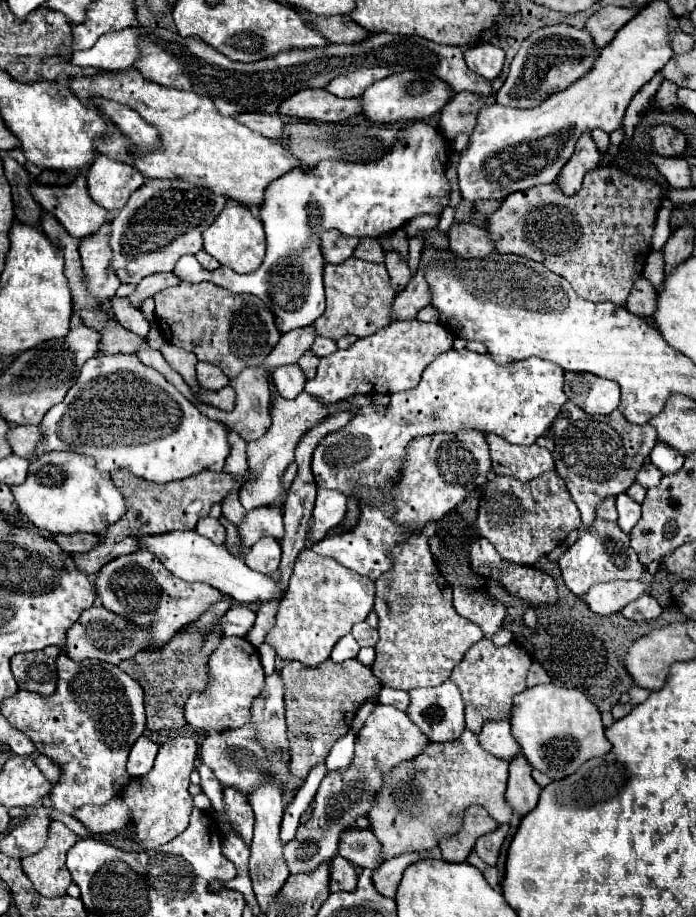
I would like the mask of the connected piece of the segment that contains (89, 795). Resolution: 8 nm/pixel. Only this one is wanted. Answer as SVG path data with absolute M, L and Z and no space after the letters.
M61 653L57 657L57 671L59 681L53 695L41 697L27 695L27 691L17 691L13 697L7 697L3 701L1 711L9 719L9 723L13 723L17 729L21 729L35 741L39 753L59 763L63 775L57 787L53 787L53 791L49 793L49 797L53 809L67 815L75 815L75 811L83 805L103 805L113 799L113 781L117 779L117 775L125 773L129 749L145 731L143 689L139 687L139 683L133 681L133 677L123 673L117 665L99 659L87 659L77 663L69 659L65 653Z

